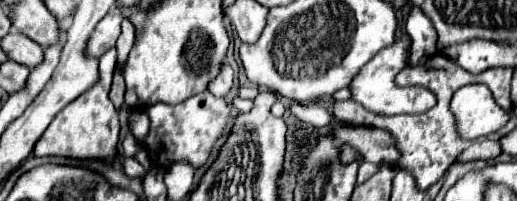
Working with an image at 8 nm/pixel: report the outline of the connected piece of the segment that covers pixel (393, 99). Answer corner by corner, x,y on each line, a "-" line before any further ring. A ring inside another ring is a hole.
402,35
400,41
396,41
394,45
386,47
386,49
382,49
374,59
370,59
358,71
358,75
352,79
352,83
348,85
350,95
352,95
350,99
360,103
369,111
386,116
401,113
420,114
432,109
436,105
436,97
432,91
421,86
401,88
396,85
396,81
392,81
396,77
396,73
404,67
408,47
410,47
410,39
408,39
408,35

